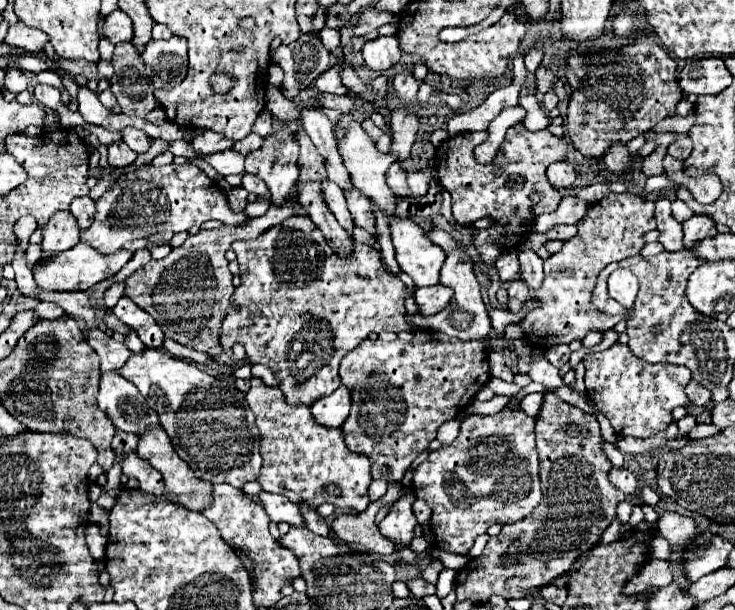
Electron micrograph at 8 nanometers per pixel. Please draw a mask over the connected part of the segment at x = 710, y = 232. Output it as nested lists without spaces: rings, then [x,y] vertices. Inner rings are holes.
[[[692,216],[684,222],[684,248],[694,246],[694,242],[700,242],[702,238],[714,238],[716,224],[710,216]]]

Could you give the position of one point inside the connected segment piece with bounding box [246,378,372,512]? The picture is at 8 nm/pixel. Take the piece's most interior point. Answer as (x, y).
(301, 458)

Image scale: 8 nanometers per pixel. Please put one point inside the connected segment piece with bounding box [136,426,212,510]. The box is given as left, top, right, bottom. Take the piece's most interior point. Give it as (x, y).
(154, 446)

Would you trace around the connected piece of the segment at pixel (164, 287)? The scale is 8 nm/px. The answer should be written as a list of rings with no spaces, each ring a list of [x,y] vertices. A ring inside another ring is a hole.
[[[292,196],[284,206],[270,206],[260,218],[252,218],[242,226],[220,226],[218,230],[202,230],[190,236],[180,248],[174,248],[162,260],[150,260],[124,280],[124,296],[136,306],[146,310],[164,330],[166,338],[172,338],[188,348],[206,352],[218,346],[218,332],[226,316],[230,296],[234,292],[232,274],[228,270],[226,250],[234,240],[256,238],[268,228],[280,224],[292,216],[292,206],[298,196]]]

